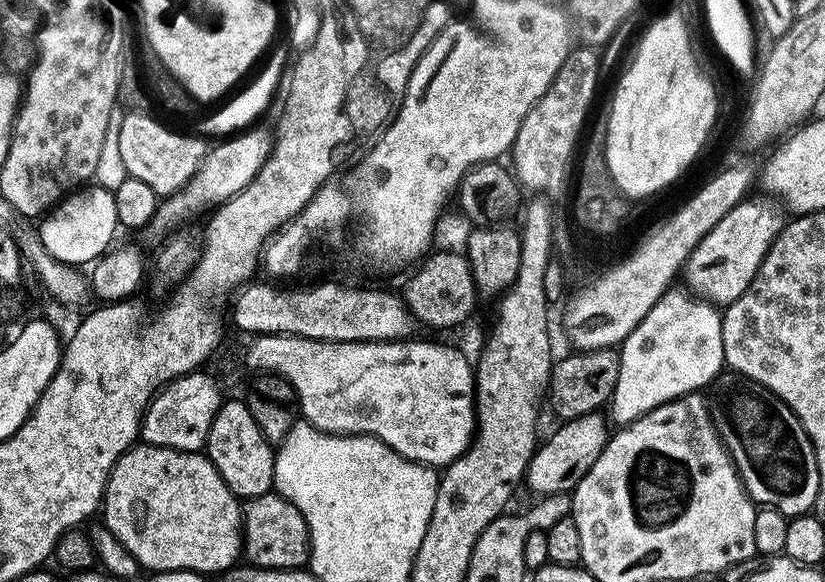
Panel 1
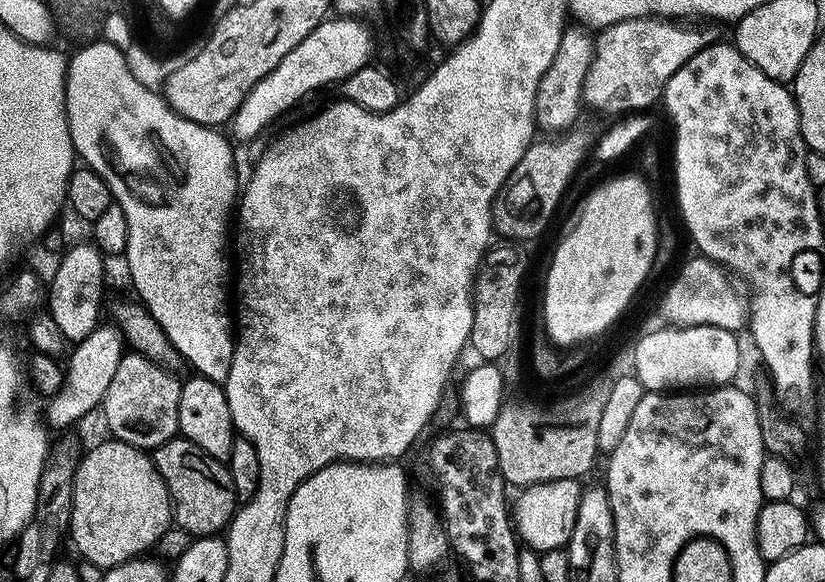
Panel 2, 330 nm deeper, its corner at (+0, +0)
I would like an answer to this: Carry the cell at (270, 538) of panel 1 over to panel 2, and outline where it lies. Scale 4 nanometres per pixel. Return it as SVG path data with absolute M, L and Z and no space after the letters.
M173 438L160 444L151 453L152 464L164 480L168 497L172 499L172 518L175 527L189 532L189 537L215 536L223 533L238 507L233 477L224 473L221 461L207 456L189 440Z

